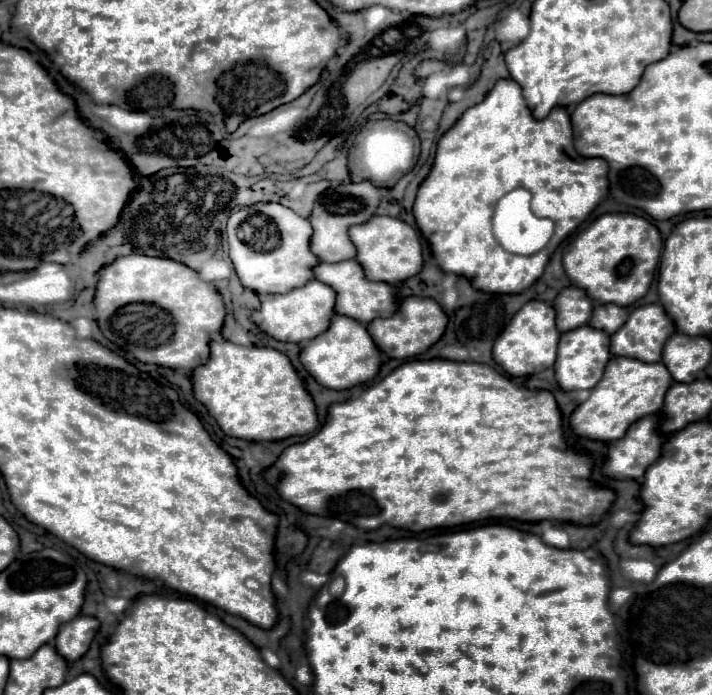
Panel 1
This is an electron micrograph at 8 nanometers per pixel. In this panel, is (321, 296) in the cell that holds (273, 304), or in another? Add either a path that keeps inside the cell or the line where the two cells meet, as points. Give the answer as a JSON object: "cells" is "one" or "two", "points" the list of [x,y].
{"cells":"one","points":[[297,301]]}

